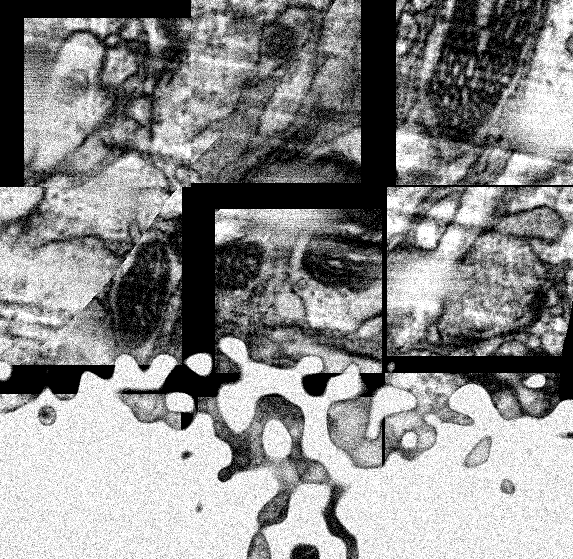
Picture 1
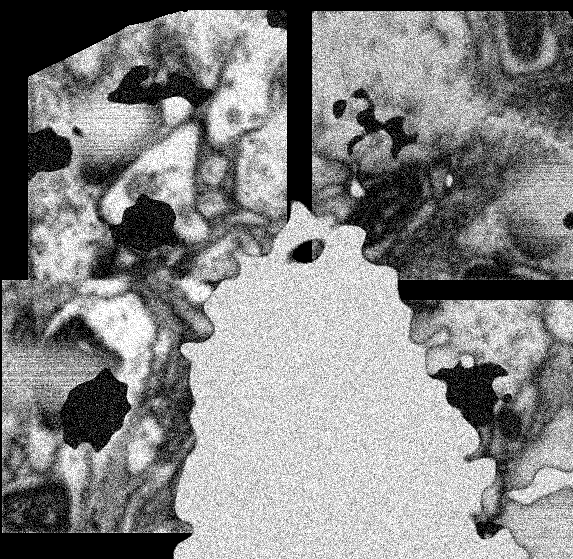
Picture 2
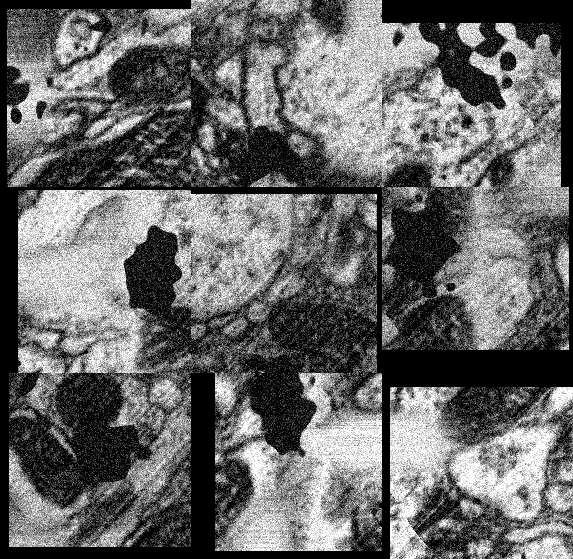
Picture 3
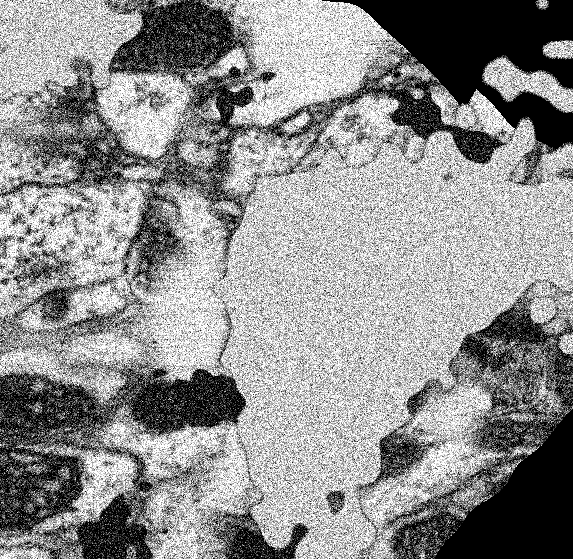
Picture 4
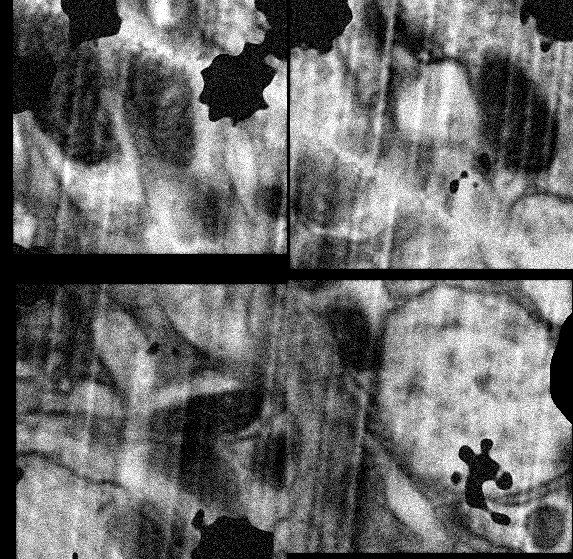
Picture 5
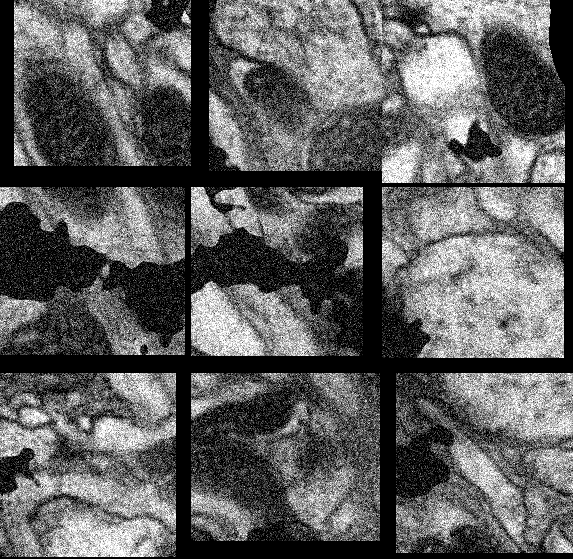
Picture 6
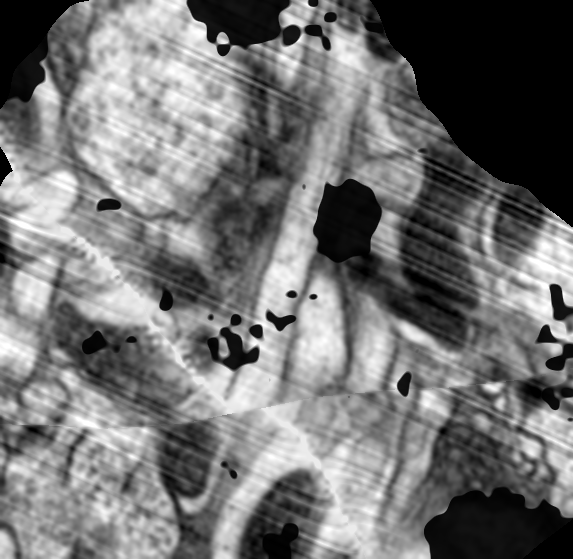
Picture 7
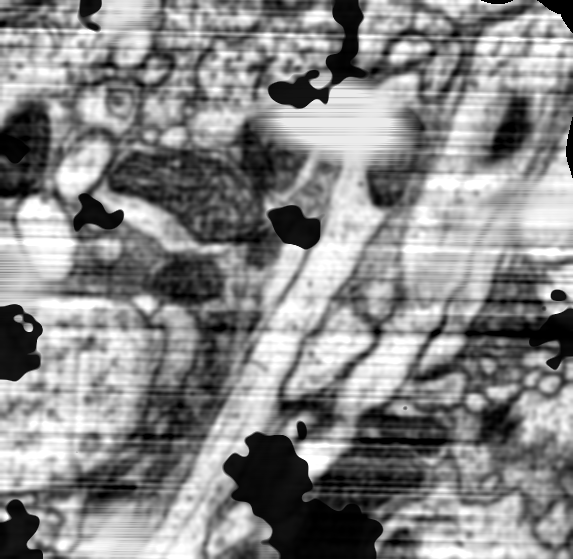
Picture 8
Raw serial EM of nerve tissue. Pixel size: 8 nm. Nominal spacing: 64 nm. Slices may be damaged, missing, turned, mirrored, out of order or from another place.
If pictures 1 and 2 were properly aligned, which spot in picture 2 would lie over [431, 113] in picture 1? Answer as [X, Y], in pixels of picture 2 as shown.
[22, 498]

